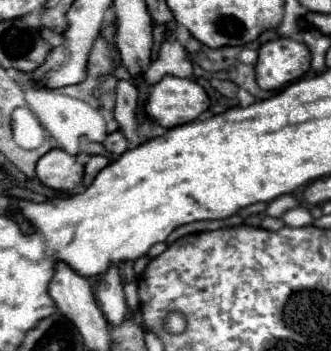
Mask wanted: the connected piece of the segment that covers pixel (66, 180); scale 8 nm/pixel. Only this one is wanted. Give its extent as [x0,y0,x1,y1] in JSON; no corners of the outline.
[37,149,83,191]

